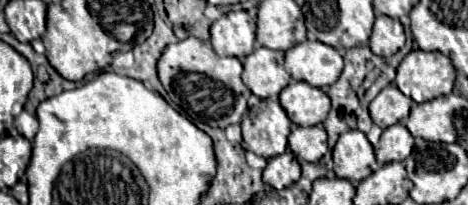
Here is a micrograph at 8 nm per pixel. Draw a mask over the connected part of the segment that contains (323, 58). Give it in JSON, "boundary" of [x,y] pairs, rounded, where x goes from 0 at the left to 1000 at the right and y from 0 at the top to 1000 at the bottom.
{"boundary":[[[652,195],[609,254],[609,341],[618,341],[630,390],[647,390],[677,429],[712,410],[729,361],[729,322],[729,263],[673,195]]]}

